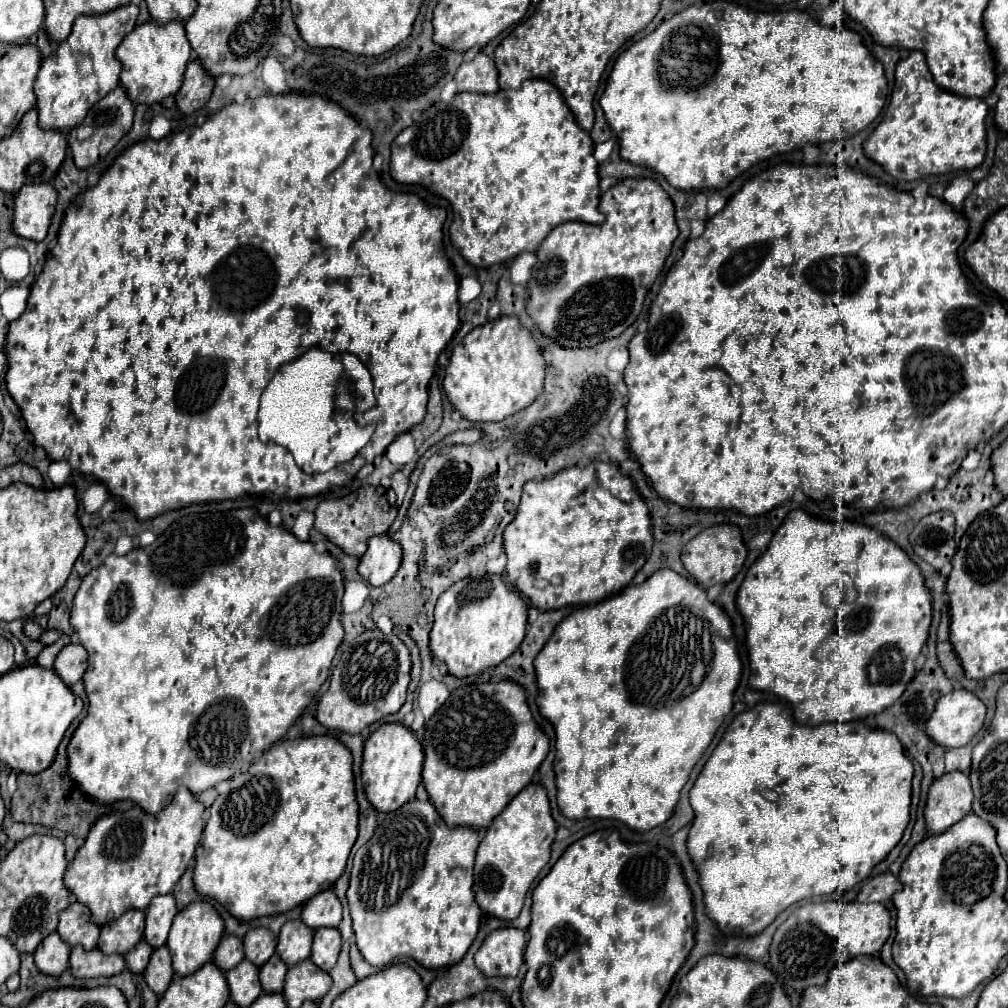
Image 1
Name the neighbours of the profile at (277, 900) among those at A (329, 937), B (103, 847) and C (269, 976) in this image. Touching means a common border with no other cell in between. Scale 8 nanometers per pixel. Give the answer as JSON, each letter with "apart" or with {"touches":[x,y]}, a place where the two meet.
{"A":"apart","B":{"touches":[200,840]},"C":"apart"}

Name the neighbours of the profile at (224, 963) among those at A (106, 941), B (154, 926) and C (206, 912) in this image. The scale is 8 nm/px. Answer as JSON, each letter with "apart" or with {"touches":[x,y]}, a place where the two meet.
{"A":"apart","B":"apart","C":{"touches":[216,946]}}

